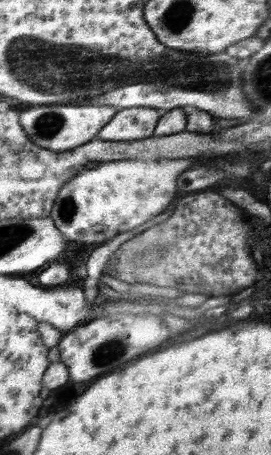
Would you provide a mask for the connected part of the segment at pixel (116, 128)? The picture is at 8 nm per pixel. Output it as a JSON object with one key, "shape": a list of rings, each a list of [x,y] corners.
{"shape":[[[130,107],[120,110],[97,138],[106,142],[133,142],[152,136],[160,114],[157,108]]]}

